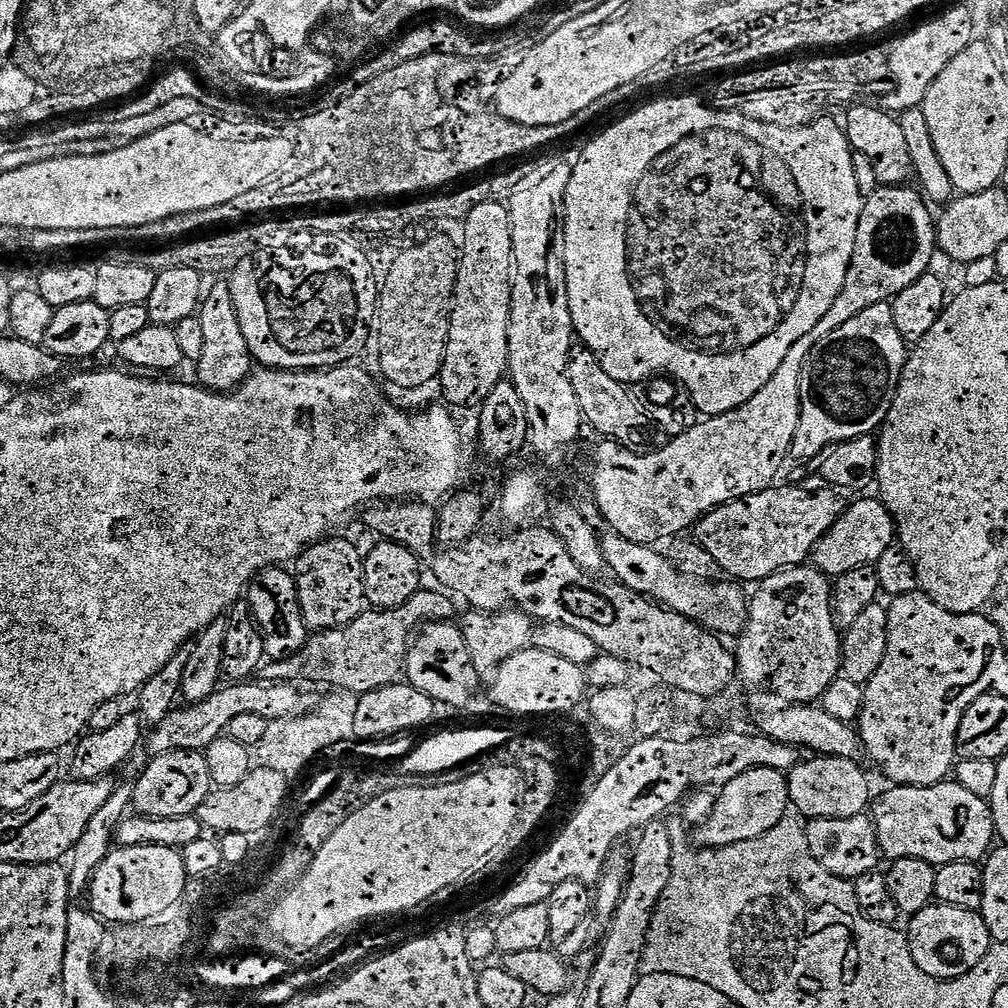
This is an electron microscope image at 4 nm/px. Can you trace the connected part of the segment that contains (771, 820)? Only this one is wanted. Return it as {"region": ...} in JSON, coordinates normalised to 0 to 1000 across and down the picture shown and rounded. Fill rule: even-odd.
{"region":[[[763,762],[740,764],[718,779],[716,788],[709,791],[709,798],[696,818],[698,837],[703,841],[719,841],[732,835],[744,835],[759,829],[772,815],[783,809],[782,771],[779,767]],[[718,789],[718,790],[715,790]]]}

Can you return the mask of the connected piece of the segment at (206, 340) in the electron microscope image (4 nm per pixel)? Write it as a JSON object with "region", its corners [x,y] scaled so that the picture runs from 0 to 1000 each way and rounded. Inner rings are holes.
{"region":[[[229,281],[214,282],[211,286],[209,283],[203,289],[198,299],[196,316],[200,323],[200,355],[193,358],[192,365],[197,384],[223,391],[239,384],[252,368],[252,356],[248,343],[244,343],[240,325],[236,323]]]}

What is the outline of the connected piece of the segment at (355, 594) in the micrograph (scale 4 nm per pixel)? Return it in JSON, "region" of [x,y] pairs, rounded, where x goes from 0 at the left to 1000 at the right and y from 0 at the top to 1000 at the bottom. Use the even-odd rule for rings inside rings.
{"region":[[[329,535],[312,538],[292,557],[292,572],[300,609],[310,625],[342,623],[363,606],[361,552],[347,537]]]}

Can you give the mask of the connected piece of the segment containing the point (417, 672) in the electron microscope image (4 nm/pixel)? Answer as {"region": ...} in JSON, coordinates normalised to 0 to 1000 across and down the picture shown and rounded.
{"region":[[[426,617],[416,624],[405,645],[403,675],[432,694],[434,699],[460,702],[471,692],[478,667],[466,653],[459,626],[450,620],[448,617]]]}

